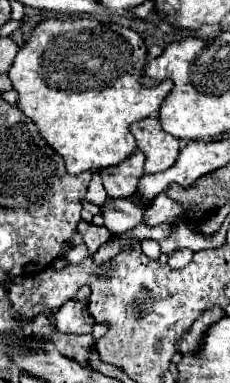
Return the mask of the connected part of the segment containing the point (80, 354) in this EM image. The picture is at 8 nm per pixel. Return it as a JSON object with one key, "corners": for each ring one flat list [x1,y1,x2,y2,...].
{"corners":[[52,333,50,335,52,343,60,353,64,353,68,359,74,359,76,363,88,367,88,353,90,353,90,343,92,335,62,335,62,333]]}

